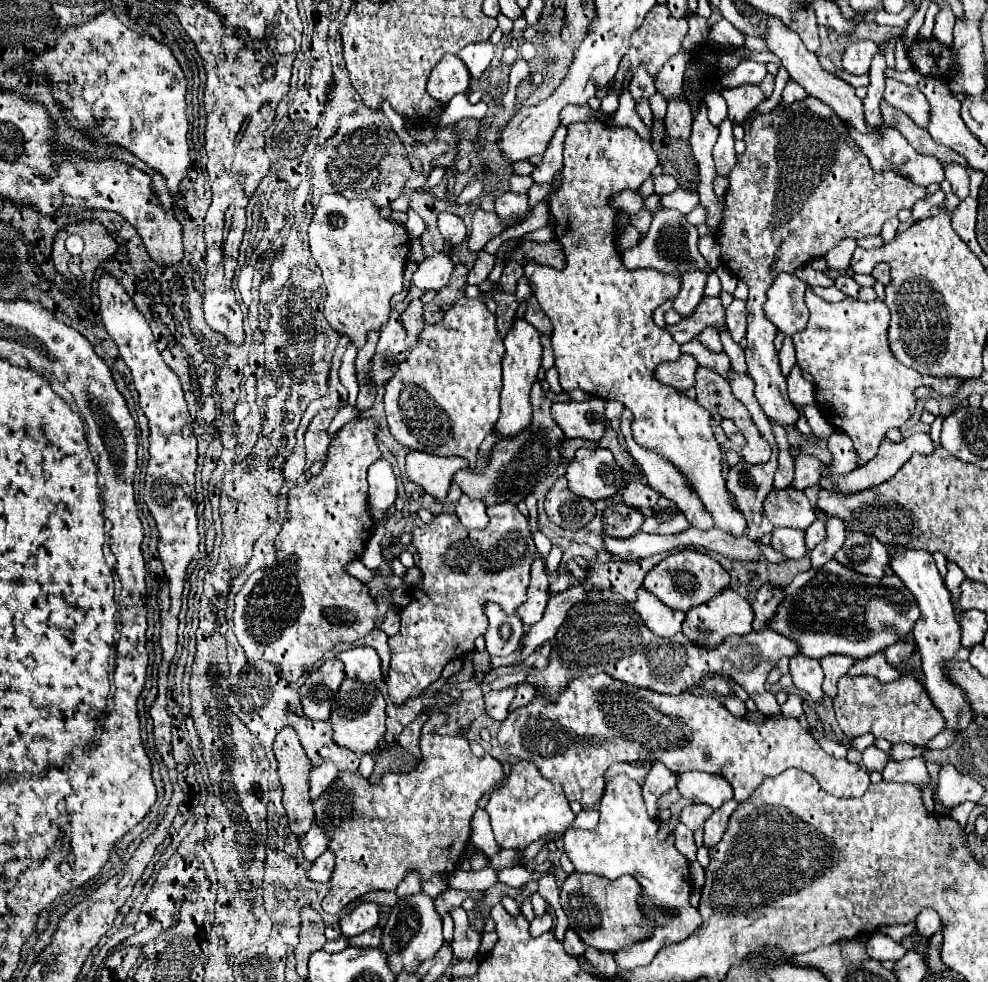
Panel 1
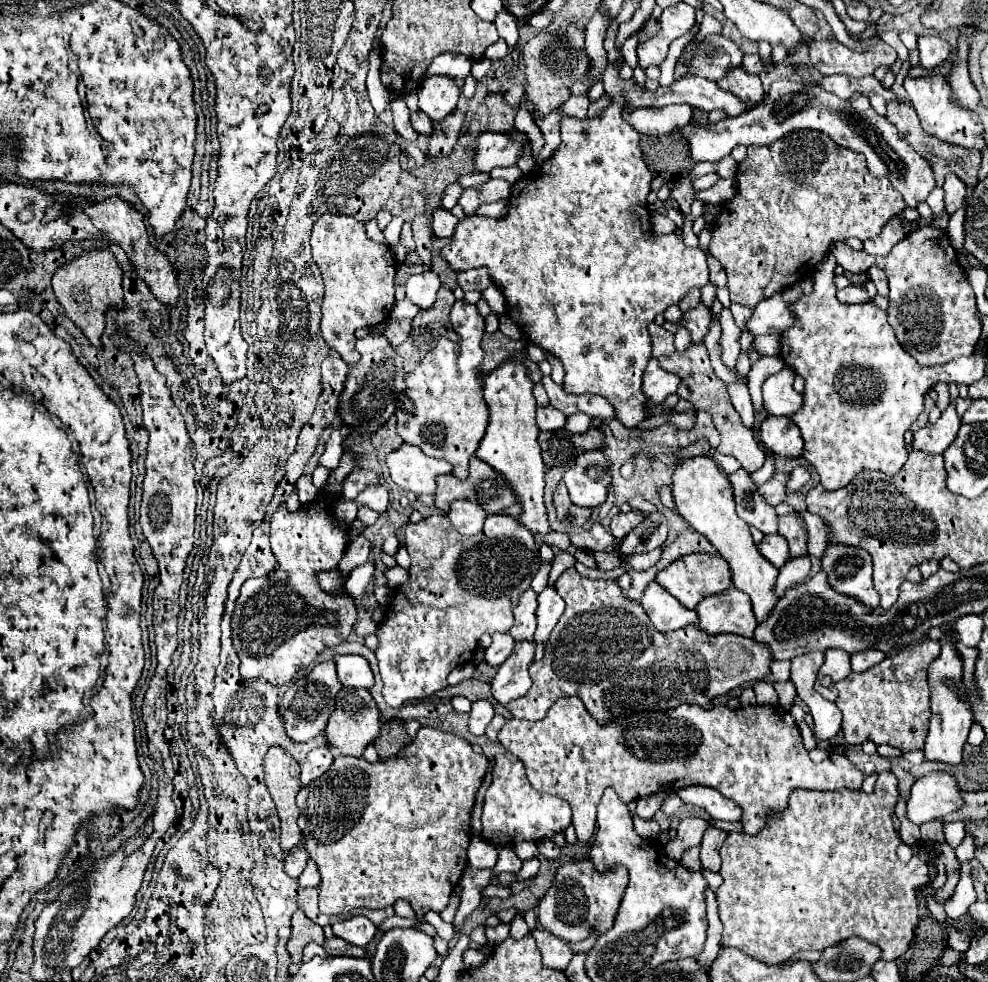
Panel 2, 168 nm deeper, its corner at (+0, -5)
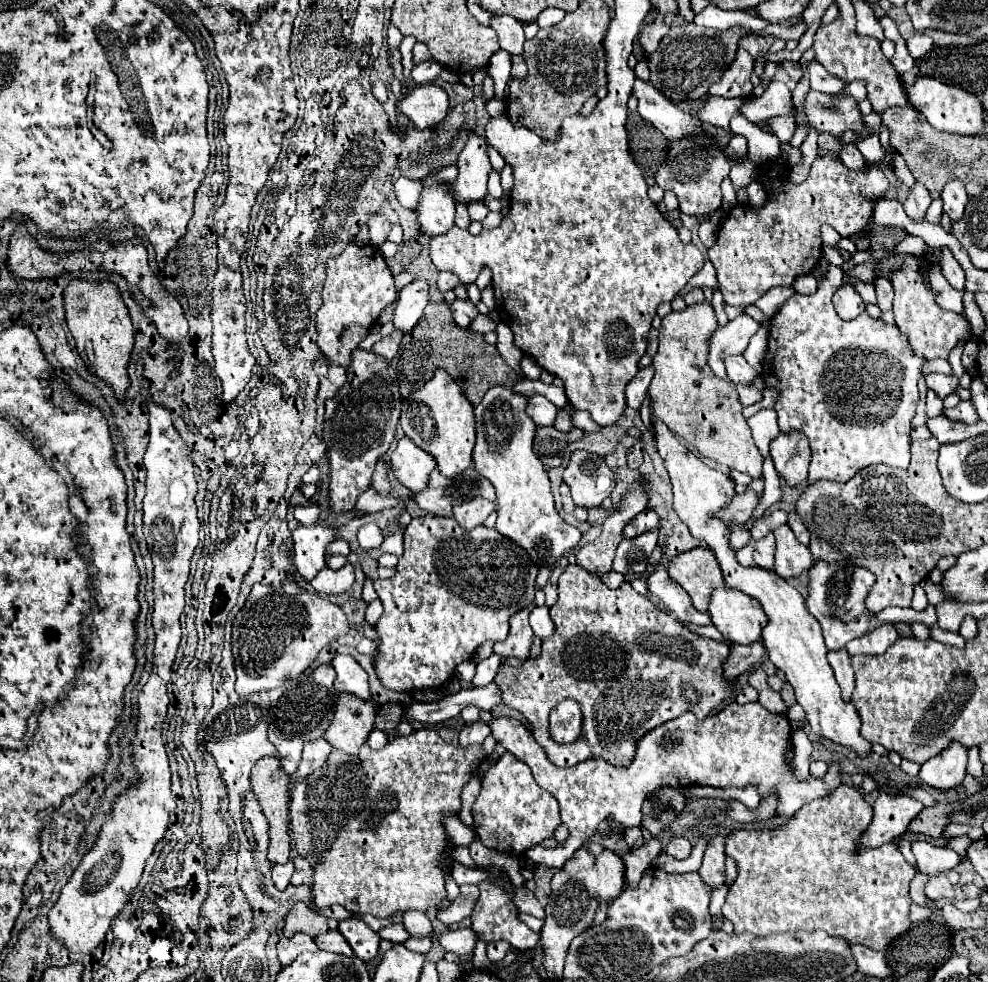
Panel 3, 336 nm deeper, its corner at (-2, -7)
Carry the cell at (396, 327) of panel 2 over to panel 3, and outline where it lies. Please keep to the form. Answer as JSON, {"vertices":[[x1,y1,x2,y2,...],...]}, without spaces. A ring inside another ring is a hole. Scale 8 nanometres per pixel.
{"vertices":[[394,331,392,335,388,335,388,337,380,339,378,343,374,343,372,351,374,351,376,355,380,355,380,357,384,357,384,359,390,361,390,359,396,355,396,351,398,351,400,339,402,339,402,333,400,333,400,331]]}

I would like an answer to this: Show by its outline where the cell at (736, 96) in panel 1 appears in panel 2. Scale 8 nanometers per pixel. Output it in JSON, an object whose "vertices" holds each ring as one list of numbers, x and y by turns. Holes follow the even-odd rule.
{"vertices":[[742,67,732,73,732,77,724,77,724,81,718,83,720,89,732,93,738,97,746,107,754,107,758,101,764,99,764,89,758,75,748,75]]}

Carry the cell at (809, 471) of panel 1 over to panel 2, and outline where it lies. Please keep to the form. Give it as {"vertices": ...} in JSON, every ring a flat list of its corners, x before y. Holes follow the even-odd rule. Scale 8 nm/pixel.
{"vertices":[[778,471,768,483,760,485,760,493,764,493,764,499,770,503,770,505,778,505,786,499,786,483,790,479,790,473,782,473]]}

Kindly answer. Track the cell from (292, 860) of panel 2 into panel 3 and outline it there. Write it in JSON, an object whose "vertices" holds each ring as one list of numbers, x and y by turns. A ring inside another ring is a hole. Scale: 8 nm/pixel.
{"vertices":[[288,861,286,865,272,865,272,881,274,881,274,887,284,891,290,883,290,875,294,873,294,865]]}

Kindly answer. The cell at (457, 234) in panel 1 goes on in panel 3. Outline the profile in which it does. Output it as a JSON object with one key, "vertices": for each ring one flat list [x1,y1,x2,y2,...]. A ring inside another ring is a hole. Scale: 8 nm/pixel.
{"vertices":[[432,183,422,185,420,201,416,207,420,231,426,235,440,235,442,231,448,231,454,225,454,213,456,213,456,201,450,195,448,183]]}

